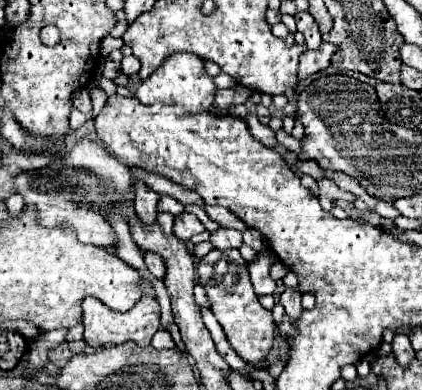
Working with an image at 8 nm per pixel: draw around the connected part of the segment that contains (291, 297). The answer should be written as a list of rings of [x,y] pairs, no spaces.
[[[285,289],[281,299],[279,299],[279,303],[283,305],[287,317],[291,319],[291,325],[297,325],[297,319],[301,317],[301,311],[303,311],[303,307],[301,307],[301,293],[297,293],[293,289]]]

